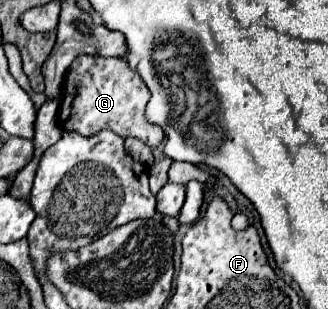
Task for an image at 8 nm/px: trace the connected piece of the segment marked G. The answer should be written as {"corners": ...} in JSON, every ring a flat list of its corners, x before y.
{"corners":[[78,56,68,68,62,84,62,102,60,114,62,126,66,130,76,130,82,136,92,136,100,130,112,130,120,138,134,136,148,144,150,148,158,148,164,144,164,130,156,124,150,124,144,116,146,102,150,92,136,70,130,68,127,57]]}

